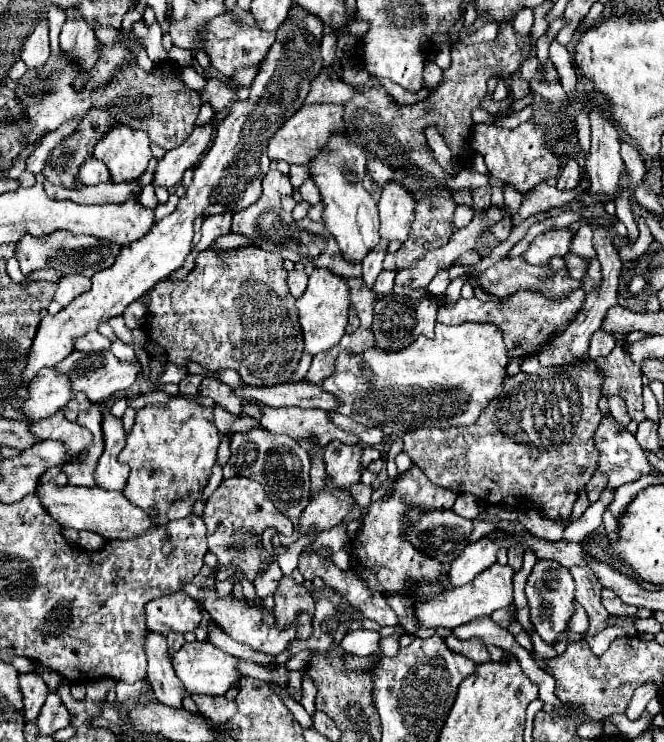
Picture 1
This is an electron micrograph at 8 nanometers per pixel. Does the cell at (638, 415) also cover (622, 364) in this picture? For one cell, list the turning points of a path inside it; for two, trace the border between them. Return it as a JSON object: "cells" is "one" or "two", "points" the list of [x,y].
{"cells":"one","points":[[634,414]]}

